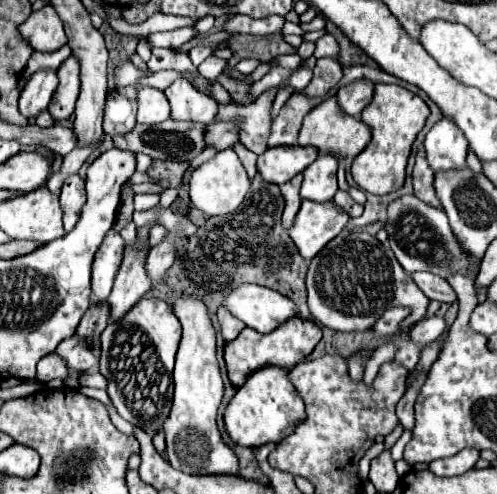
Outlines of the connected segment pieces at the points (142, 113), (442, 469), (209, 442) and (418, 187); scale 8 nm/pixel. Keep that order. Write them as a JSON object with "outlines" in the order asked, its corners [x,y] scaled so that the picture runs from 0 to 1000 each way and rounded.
{"outlines":[[[[308,176],[276,180],[276,249],[312,253],[340,237],[344,221],[328,184]]],[[[932,909],[924,913],[924,921],[915,925],[899,925],[899,929],[879,929],[863,941],[863,949],[875,962],[891,962],[891,966],[911,966],[911,962],[932,962],[936,953],[952,949],[956,937],[964,929],[964,913],[960,909]]],[[[364,597],[348,613],[348,634],[368,658],[368,686],[360,694],[352,747],[348,747],[348,820],[336,852],[328,856],[336,889],[340,937],[384,962],[481,962],[481,933],[473,917],[449,897],[433,844],[449,808],[449,767],[441,759],[441,735],[433,723],[433,662],[421,646],[416,621],[396,597]]],[[[847,294],[835,318],[835,338],[831,338],[831,387],[855,411],[875,411],[875,419],[887,419],[883,403],[875,403],[875,383],[867,379],[867,370],[871,370],[871,342],[863,338],[855,322],[855,302]]]]}

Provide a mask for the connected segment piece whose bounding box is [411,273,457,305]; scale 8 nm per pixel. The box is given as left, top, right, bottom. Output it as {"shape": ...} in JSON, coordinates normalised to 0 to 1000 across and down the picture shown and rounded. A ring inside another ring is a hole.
{"shape":[[[835,553],[827,561],[835,565],[843,585],[863,605],[875,605],[875,609],[887,609],[887,613],[899,613],[899,617],[920,609],[920,593],[911,589],[911,581],[895,565],[879,561],[879,557],[867,557],[867,553]]]}

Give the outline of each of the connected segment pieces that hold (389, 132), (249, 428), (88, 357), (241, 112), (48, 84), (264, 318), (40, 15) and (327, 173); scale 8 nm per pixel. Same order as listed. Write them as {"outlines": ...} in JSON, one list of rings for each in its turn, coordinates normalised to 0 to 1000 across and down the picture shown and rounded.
{"outlines":[[[[755,172],[751,200],[726,229],[726,245],[746,261],[746,289],[706,330],[706,354],[722,383],[751,395],[775,395],[811,379],[827,294],[851,261],[859,233],[863,217],[855,204],[823,180],[803,172]]],[[[537,739],[513,751],[461,812],[453,828],[453,872],[469,897],[517,909],[533,897],[561,897],[606,852],[614,852],[614,844],[614,816],[586,779],[577,751]]],[[[155,678],[131,686],[119,702],[115,702],[115,715],[135,731],[135,739],[163,755],[163,751],[175,751],[183,743],[195,743],[199,739],[199,723],[187,715],[187,706],[163,690]]],[[[525,188],[521,200],[497,217],[481,217],[473,209],[441,213],[437,241],[481,241],[485,294],[517,314],[537,302],[537,281],[545,265],[545,221],[533,225],[533,188]]],[[[82,140],[74,148],[62,152],[62,160],[54,164],[50,180],[42,184],[38,196],[38,225],[50,237],[74,237],[78,225],[95,221],[107,184],[115,180],[115,144],[103,140]]],[[[493,573],[477,581],[453,601],[449,617],[457,617],[497,662],[521,674],[545,674],[577,646],[598,642],[598,621],[581,601],[525,577]]],[[[91,10],[87,22],[70,22],[42,51],[42,71],[62,83],[70,103],[115,103],[135,87],[135,71],[127,63],[127,43],[103,10]]],[[[638,318],[610,346],[606,399],[638,411],[666,407],[678,387],[678,322],[674,318]]]]}

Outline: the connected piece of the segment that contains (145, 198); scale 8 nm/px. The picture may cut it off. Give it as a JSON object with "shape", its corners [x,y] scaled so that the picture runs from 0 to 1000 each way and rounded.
{"shape":[[[272,395],[272,427],[296,427],[320,411],[320,395]]]}

